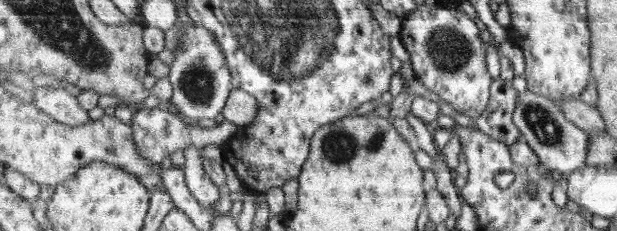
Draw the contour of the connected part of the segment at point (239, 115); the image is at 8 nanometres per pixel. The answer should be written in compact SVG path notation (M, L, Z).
M236 88L230 93L223 116L226 121L235 122L244 128L255 122L260 110L261 104L256 96Z

